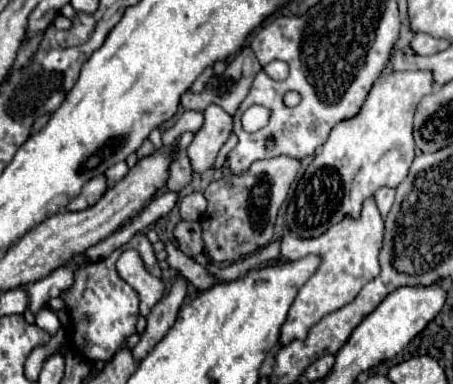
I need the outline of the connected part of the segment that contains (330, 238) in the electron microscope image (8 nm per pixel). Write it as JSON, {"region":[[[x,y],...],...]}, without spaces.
{"region":[[[368,197],[362,205],[362,213],[358,219],[346,215],[340,223],[332,225],[324,235],[312,237],[312,239],[292,239],[292,235],[282,237],[282,257],[288,261],[300,259],[304,255],[320,255],[322,263],[318,271],[306,281],[306,285],[298,291],[288,319],[284,323],[284,329],[280,331],[280,343],[286,345],[292,339],[304,339],[308,335],[308,329],[318,323],[324,315],[348,305],[356,299],[360,289],[372,281],[380,273],[378,255],[384,241],[384,217],[378,211],[378,205],[374,197]]]}

